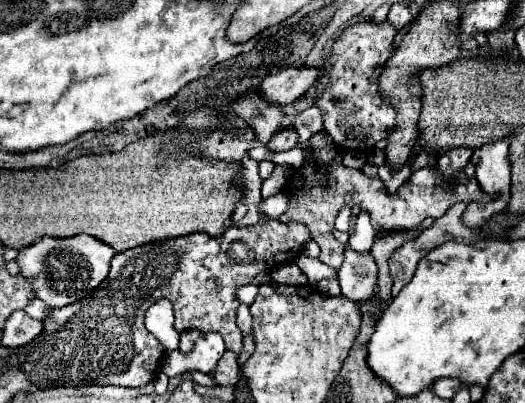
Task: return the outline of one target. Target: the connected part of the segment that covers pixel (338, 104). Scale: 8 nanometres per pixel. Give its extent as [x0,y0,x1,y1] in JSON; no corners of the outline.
[316,21,396,153]

